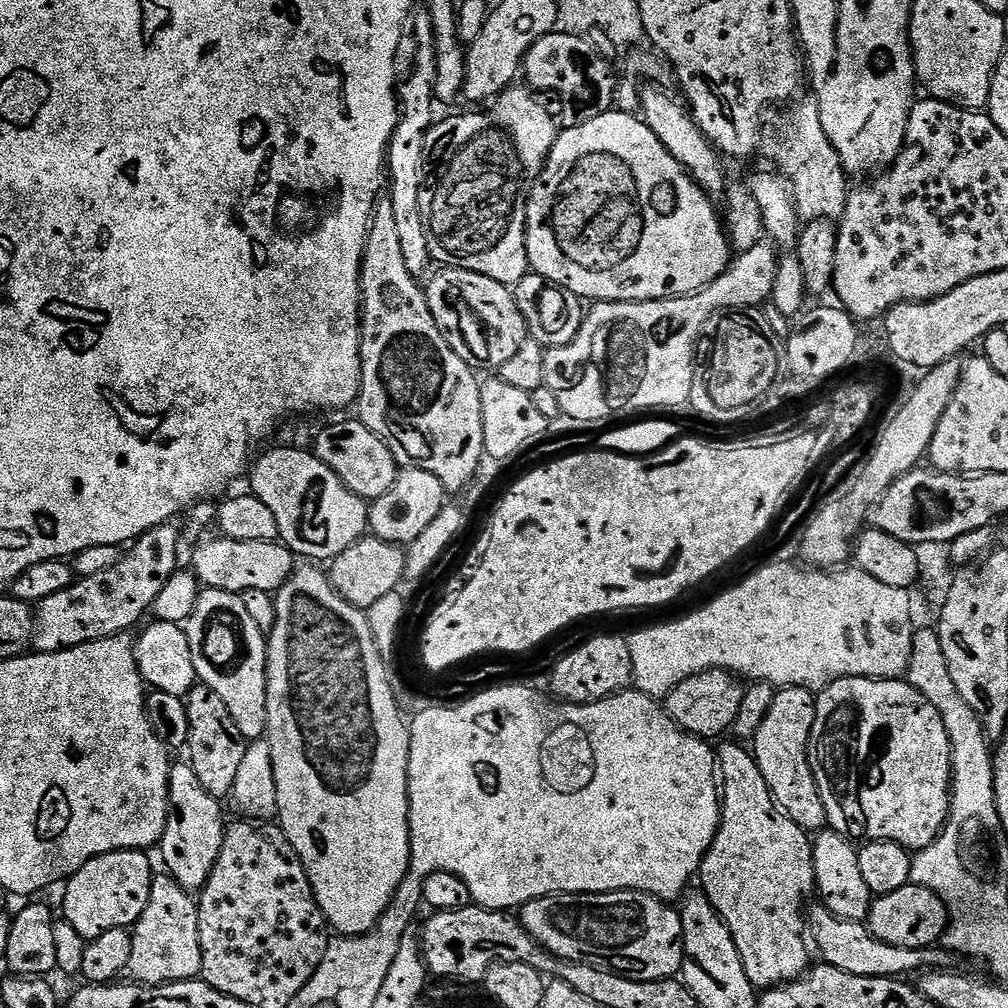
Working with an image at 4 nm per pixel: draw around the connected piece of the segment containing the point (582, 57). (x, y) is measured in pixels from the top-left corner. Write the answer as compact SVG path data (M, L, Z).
M555 30L547 32L534 46L528 48L522 61L522 76L525 76L527 87L537 93L553 92L560 100L565 100L572 108L577 108L581 117L598 116L613 107L618 81L612 77L608 64L580 37L580 34L560 33Z

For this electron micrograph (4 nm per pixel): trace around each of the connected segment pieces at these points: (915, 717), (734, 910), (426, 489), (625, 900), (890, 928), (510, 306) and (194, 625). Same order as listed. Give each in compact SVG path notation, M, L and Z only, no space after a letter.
M861 676L842 678L828 688L823 689L816 696L816 717L814 730L810 734L808 743L808 757L814 774L814 782L818 782L818 794L822 794L822 806L828 815L827 827L840 836L847 836L853 842L870 840L889 840L901 844L909 852L921 852L939 838L948 822L948 812L952 808L952 747L950 734L946 734L946 722L942 722L942 714L926 702L924 695L909 684L907 679L899 680L871 680Z
M724 744L721 748L718 748L718 780L722 785L720 828L716 831L714 842L700 864L700 871L698 873L698 884L700 880L699 887L706 894L706 898L710 898L714 910L718 910L718 914L723 918L724 924L730 930L730 934L734 938L734 946L738 946L738 954L742 954L742 966L746 966L746 978L750 978L753 986L757 990L767 990L781 984L789 984L792 980L797 980L799 976L803 976L810 967L810 961L808 961L808 948L810 952L810 944L805 936L806 908L803 908L803 904L807 902L808 895L811 897L816 890L814 854L812 853L813 841L810 839L809 833L803 832L800 829L798 822L794 822L778 807L776 799L770 794L770 786L766 786L766 778L762 778L762 770L758 770L756 757L752 755L745 745L743 748L740 744Z
M411 466L397 471L394 486L382 494L382 498L371 501L368 509L368 532L377 536L382 542L390 542L407 546L418 538L418 534L426 531L426 526L438 518L438 514L444 509L446 493L442 482L434 478L426 470L418 470Z
M559 892L557 896L543 896L526 902L523 908L519 909L518 918L524 924L525 930L533 936L536 941L550 954L554 954L563 960L574 962L586 962L595 968L609 968L612 972L619 972L625 976L637 980L667 980L675 977L684 966L684 935L682 934L682 918L679 911L671 903L665 902L645 892Z
M910 882L902 886L902 890L894 890L894 894L873 899L866 927L890 946L931 948L941 943L944 931L948 929L948 911L938 894Z
M444 266L436 271L440 272L433 271L427 277L426 295L434 322L438 322L438 330L446 342L450 342L450 350L454 350L454 354L458 354L458 358L462 358L462 362L469 364L473 370L479 364L495 364L500 369L506 361L514 358L518 346L530 338L513 289L470 270Z
M204 588L186 621L196 679L226 702L238 731L251 742L265 739L268 730L268 642L246 611L243 595Z

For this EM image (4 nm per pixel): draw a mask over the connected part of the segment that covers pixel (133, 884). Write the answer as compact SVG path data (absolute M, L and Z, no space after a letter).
M147 851L107 852L95 856L86 866L68 877L64 888L63 919L67 920L84 941L106 934L106 930L131 929L142 918L142 910L150 902L150 886L154 869Z

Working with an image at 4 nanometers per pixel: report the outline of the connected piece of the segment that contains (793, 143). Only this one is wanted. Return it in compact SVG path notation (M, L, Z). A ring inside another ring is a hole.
M815 102L800 104L789 114L788 133L776 152L776 164L779 175L792 185L796 215L801 221L839 221L840 215L846 210L850 177L844 171L830 138L826 138L826 130L822 130L822 118Z

